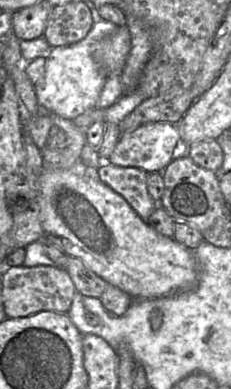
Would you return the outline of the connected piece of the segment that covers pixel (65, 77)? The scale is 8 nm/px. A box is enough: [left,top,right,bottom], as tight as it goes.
[35,18,117,120]

